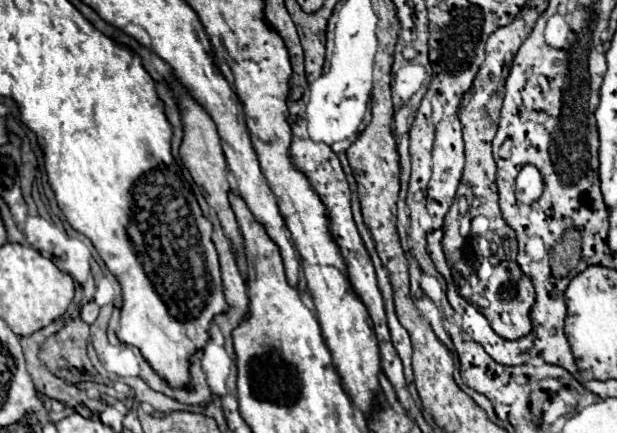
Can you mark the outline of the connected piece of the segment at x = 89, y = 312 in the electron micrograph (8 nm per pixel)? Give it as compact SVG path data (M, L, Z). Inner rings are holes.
M88 302L82 306L82 320L84 322L92 324L98 318L98 314L100 314L100 306L96 302Z

